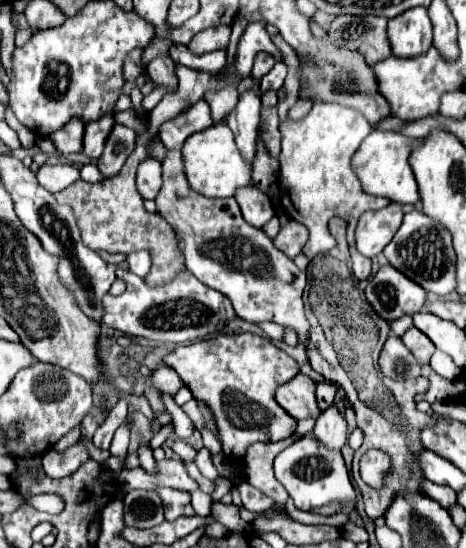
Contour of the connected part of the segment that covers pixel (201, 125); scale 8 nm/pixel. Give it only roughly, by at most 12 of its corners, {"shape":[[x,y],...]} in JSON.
{"shape":[[201,99],[187,113],[161,125],[167,149],[181,149],[193,133],[213,125]]}

